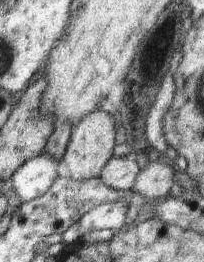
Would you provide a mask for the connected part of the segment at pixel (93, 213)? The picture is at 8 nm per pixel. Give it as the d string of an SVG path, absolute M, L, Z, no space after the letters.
M115 201L115 203L102 203L84 213L77 220L77 231L88 233L93 229L112 229L114 232L120 230L127 218L129 205L125 201Z

